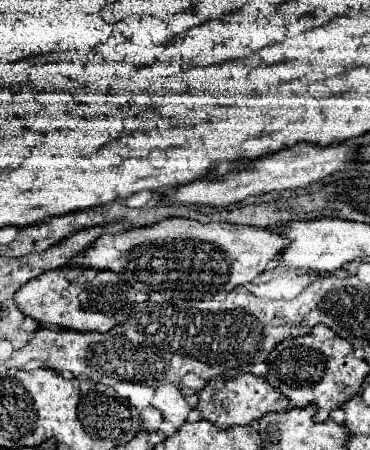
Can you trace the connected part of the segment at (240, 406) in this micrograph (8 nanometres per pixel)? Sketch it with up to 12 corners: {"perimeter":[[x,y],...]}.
{"perimeter":[[219,377],[199,391],[203,419],[249,425],[291,401],[265,377]]}

